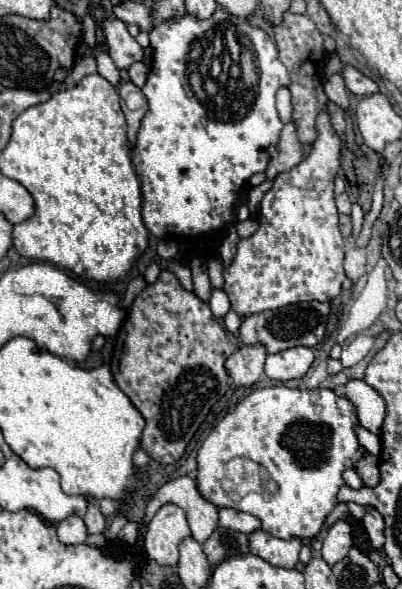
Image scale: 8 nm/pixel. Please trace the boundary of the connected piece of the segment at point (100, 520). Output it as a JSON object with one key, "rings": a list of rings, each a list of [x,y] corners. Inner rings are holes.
{"rings":[[[91,502],[89,504],[87,514],[83,516],[83,522],[85,522],[89,534],[101,534],[105,530],[105,516],[99,512],[97,502]]]}

